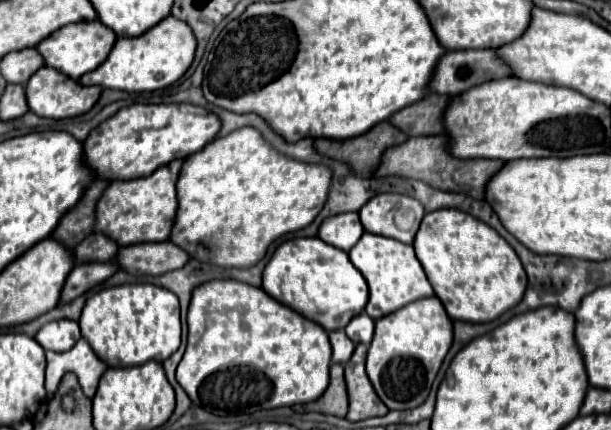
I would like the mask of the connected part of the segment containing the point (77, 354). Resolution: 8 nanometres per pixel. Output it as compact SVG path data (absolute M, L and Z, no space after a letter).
M80 339L70 351L64 351L64 353L46 351L46 359L48 359L48 367L46 367L48 393L56 393L58 385L66 373L74 373L78 377L78 383L80 383L84 395L88 395L88 399L92 399L102 373L108 369L108 365L102 363L94 355L94 351L90 349L90 345L84 339Z

